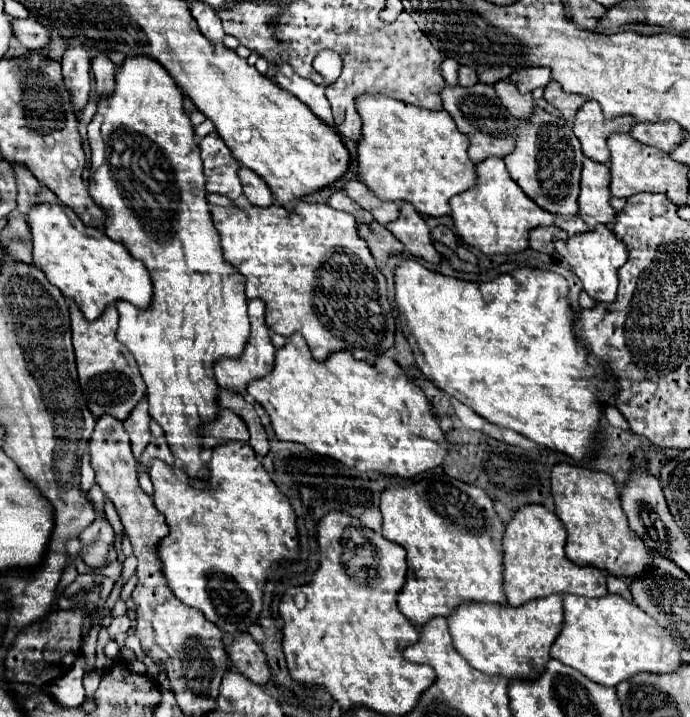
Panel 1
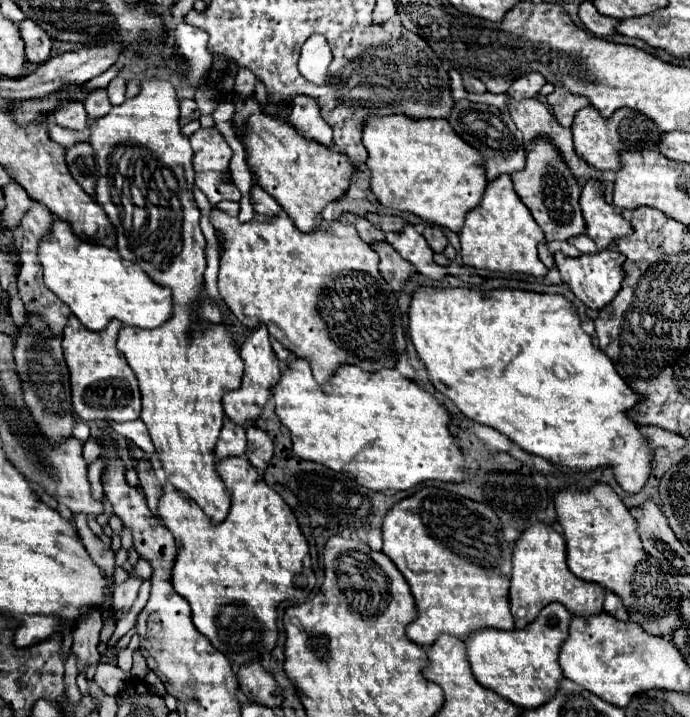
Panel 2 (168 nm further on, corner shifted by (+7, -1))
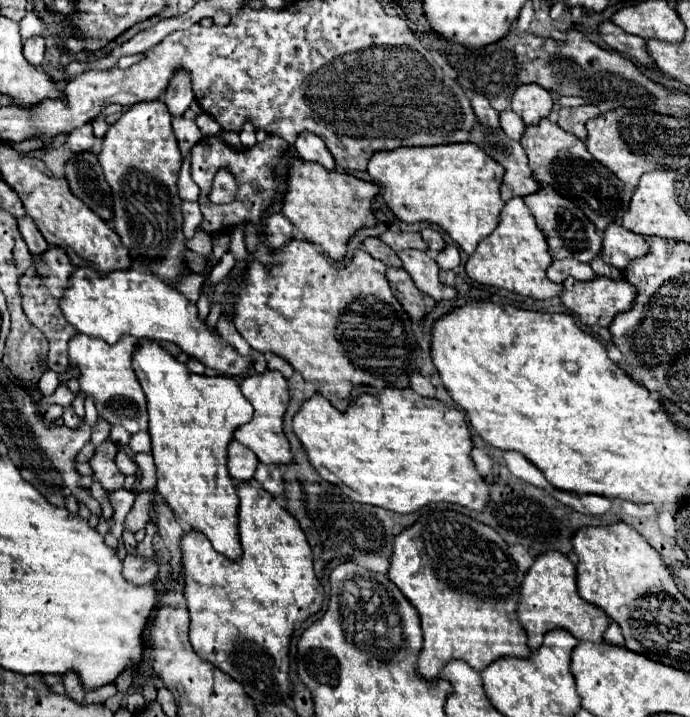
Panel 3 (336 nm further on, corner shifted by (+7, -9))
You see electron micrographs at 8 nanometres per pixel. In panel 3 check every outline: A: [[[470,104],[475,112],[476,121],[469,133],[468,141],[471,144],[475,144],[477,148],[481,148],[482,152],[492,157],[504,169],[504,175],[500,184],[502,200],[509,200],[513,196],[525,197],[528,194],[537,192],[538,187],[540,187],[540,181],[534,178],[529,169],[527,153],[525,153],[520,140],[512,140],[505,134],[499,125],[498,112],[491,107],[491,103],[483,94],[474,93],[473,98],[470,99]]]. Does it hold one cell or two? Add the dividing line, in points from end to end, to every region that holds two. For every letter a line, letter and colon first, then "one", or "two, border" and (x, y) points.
A: two, border (476, 119), (486, 122), (493, 128), (499, 127)

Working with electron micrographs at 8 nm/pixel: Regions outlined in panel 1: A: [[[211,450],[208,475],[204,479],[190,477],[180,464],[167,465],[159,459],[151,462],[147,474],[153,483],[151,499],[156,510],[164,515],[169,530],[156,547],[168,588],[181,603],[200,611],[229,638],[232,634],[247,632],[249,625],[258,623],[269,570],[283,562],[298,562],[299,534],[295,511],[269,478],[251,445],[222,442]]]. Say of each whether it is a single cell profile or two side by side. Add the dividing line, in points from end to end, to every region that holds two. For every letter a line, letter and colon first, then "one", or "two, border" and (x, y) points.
A: one

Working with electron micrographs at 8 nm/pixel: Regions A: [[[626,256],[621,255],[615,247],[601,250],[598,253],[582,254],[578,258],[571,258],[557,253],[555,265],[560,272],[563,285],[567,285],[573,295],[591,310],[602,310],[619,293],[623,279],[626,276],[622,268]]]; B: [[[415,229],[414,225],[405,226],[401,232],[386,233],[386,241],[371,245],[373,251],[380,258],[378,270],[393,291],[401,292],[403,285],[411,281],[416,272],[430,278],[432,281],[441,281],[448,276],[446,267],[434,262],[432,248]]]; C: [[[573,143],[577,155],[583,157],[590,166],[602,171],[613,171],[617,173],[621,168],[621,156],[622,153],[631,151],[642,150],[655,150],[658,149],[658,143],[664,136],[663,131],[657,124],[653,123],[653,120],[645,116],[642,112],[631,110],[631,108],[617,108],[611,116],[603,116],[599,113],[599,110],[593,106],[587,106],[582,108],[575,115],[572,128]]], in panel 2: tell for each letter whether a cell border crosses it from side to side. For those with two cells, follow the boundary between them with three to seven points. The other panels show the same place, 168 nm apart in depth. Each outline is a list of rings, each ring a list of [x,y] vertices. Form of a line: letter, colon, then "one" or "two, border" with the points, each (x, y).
A: one
B: two, border (385, 241), (402, 257), (417, 271)
C: one

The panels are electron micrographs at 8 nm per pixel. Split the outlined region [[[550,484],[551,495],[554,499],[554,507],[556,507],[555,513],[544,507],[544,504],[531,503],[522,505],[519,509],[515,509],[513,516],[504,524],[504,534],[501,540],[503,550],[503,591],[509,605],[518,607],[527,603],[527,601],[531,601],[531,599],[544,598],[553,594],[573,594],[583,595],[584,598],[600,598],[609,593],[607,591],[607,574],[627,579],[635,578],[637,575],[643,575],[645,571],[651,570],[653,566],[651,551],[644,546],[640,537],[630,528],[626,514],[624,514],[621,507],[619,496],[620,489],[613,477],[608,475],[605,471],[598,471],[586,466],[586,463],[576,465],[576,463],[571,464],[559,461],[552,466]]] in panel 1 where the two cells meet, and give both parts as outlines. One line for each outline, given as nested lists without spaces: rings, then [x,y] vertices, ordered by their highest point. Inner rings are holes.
[[[559,461],[552,466],[550,484],[555,514],[567,533],[565,552],[568,559],[577,565],[592,565],[605,570],[606,574],[625,579],[651,570],[651,551],[630,528],[621,507],[620,489],[613,477],[586,466],[586,463],[576,465]]]
[[[531,503],[515,509],[513,516],[504,524],[501,540],[503,550],[503,591],[507,602],[518,607],[531,601],[553,594],[583,595],[584,598],[600,598],[607,595],[607,574],[592,565],[580,566],[568,559],[565,552],[567,533],[560,518],[544,504]]]

